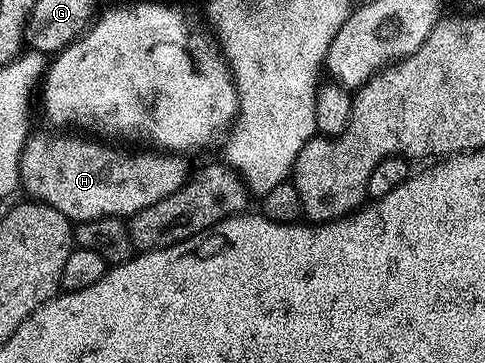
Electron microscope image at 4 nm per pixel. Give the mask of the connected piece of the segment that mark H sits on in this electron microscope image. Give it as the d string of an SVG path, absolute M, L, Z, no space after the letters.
M41 132L30 135L25 141L25 149L21 152L21 182L20 187L26 188L30 192L34 201L51 206L55 210L59 210L59 214L63 214L70 222L80 222L83 220L94 220L95 218L107 218L108 216L120 216L128 218L135 215L139 210L143 210L146 206L151 206L155 202L163 202L163 198L167 198L167 194L175 194L175 190L179 190L190 179L191 168L189 172L189 164L184 160L185 156L174 154L169 150L155 150L159 152L128 152L125 148L112 148L109 144L100 144L97 140L84 140L81 136L52 136L49 132Z

